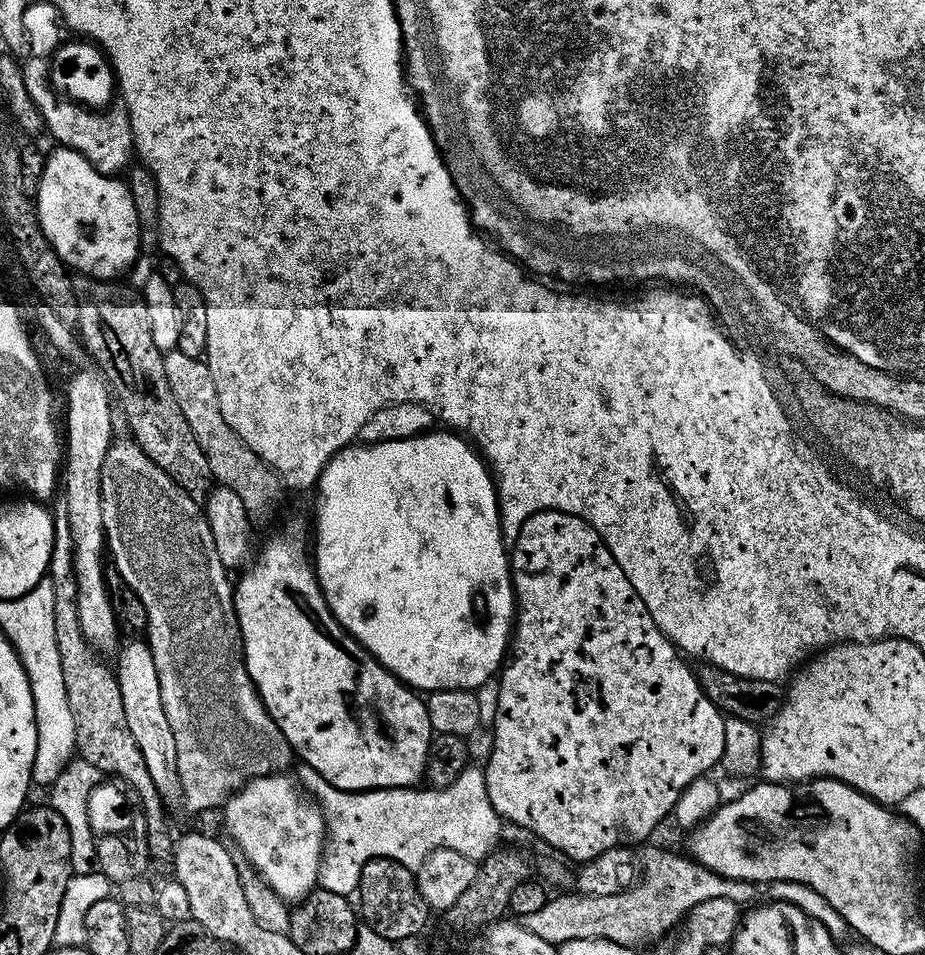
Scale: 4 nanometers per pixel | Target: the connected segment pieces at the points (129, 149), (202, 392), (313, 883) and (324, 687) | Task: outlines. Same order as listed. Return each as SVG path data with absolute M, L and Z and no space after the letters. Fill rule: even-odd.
M58 34L48 41L34 36L31 40L33 39L32 44L36 47L36 56L23 61L23 75L30 98L36 103L47 134L49 132L57 140L57 145L73 148L75 152L82 154L82 158L96 167L98 174L115 177L127 166L128 159L134 156L132 123L128 117L126 98L120 94L120 86L104 90L104 104L90 104L82 98L72 96L54 82L56 60L64 52L66 35Z
M173 350L165 355L164 365L166 366L166 378L170 382L174 398L182 406L198 446L206 454L208 464L212 468L212 476L219 481L224 476L224 470L230 470L232 440L237 440L238 434L234 434L234 430L230 430L226 418L222 418L219 407L212 405L214 389L212 386L212 375L207 363L203 359L188 360L186 354Z
M277 774L257 776L255 780L249 780L243 788L228 797L222 813L224 812L224 824L228 827L233 842L244 851L247 863L255 869L261 880L285 902L303 902L317 891L320 882L320 867L324 865L328 824L324 820L324 809L315 799L305 795L301 785L297 781L296 785L290 777L288 774Z
M304 512L294 513L281 526L276 540L265 542L260 557L258 557L259 552L255 557L256 565L252 569L249 567L243 573L245 576L241 578L240 585L235 585L235 608L243 640L244 665L247 666L250 678L256 684L256 693L260 696L260 701L266 706L270 718L276 723L289 746L292 747L293 753L299 759L301 756L305 760L303 763L307 767L313 768L330 786L343 792L378 792L382 788L416 788L419 780L423 781L428 771L428 751L434 739L428 705L413 689L406 684L401 684L395 678L384 678L381 684L372 684L365 692L360 689L360 660L356 656L363 657L365 655L364 647L332 617L332 611L328 608L324 592L320 588L320 578L316 574L314 556L310 551L313 540L314 524L309 513L308 516Z

